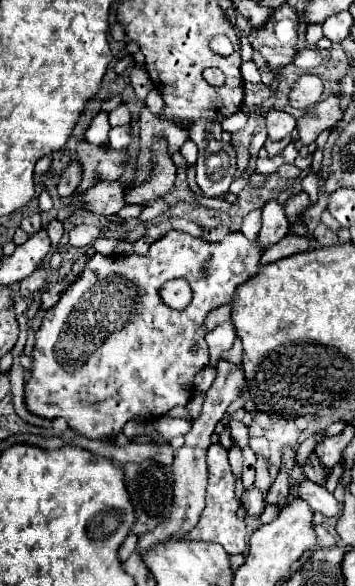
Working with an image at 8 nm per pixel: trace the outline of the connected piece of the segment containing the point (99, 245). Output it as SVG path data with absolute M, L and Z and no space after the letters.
M97 239L95 243L92 244L92 247L95 247L96 253L103 253L103 255L111 255L111 253L115 253L115 243L117 243L117 239Z

